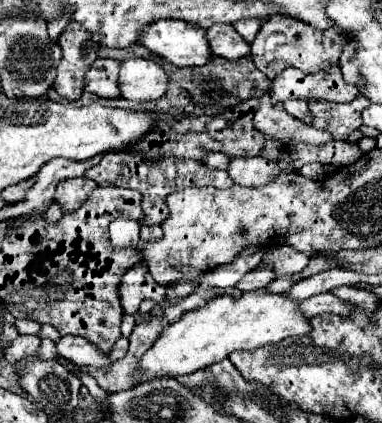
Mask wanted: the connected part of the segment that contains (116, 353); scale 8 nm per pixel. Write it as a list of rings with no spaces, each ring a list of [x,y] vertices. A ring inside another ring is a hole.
[[[120,337],[116,344],[114,345],[111,353],[109,353],[109,359],[110,362],[113,363],[121,358],[123,358],[129,348],[129,341],[128,339],[124,338],[124,337]]]

